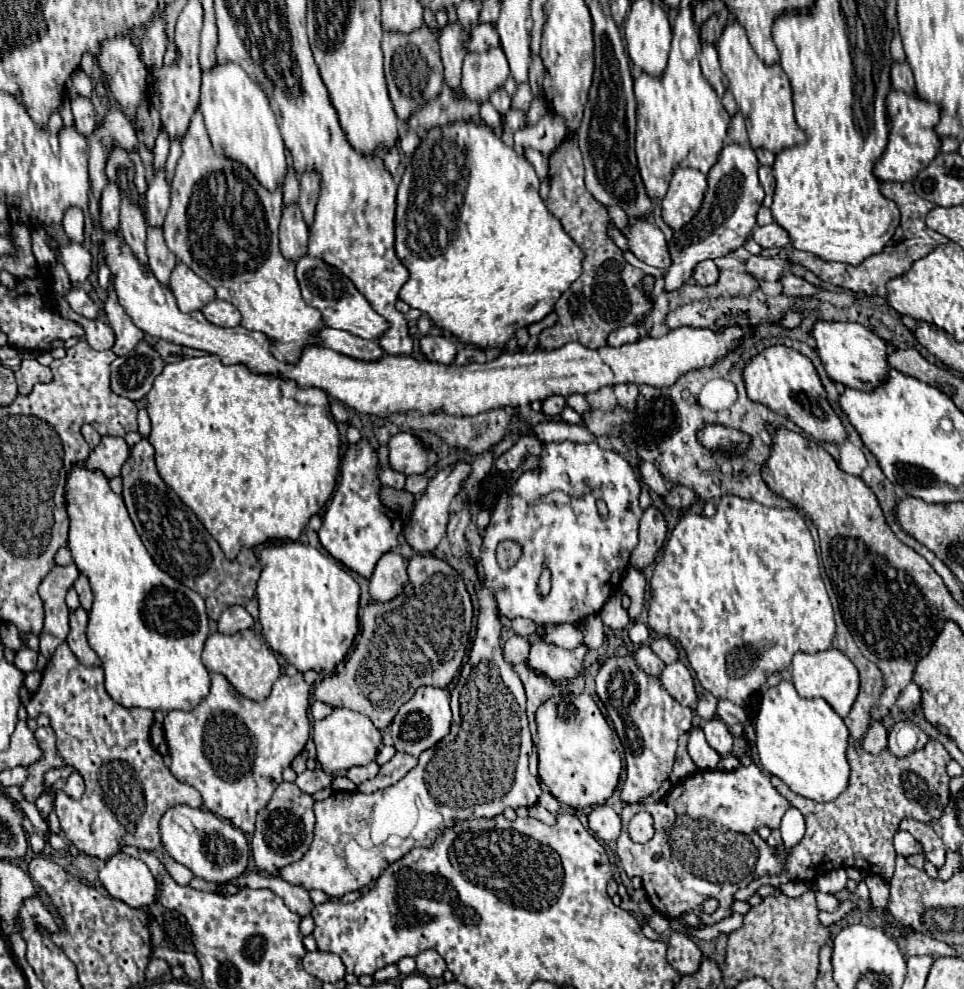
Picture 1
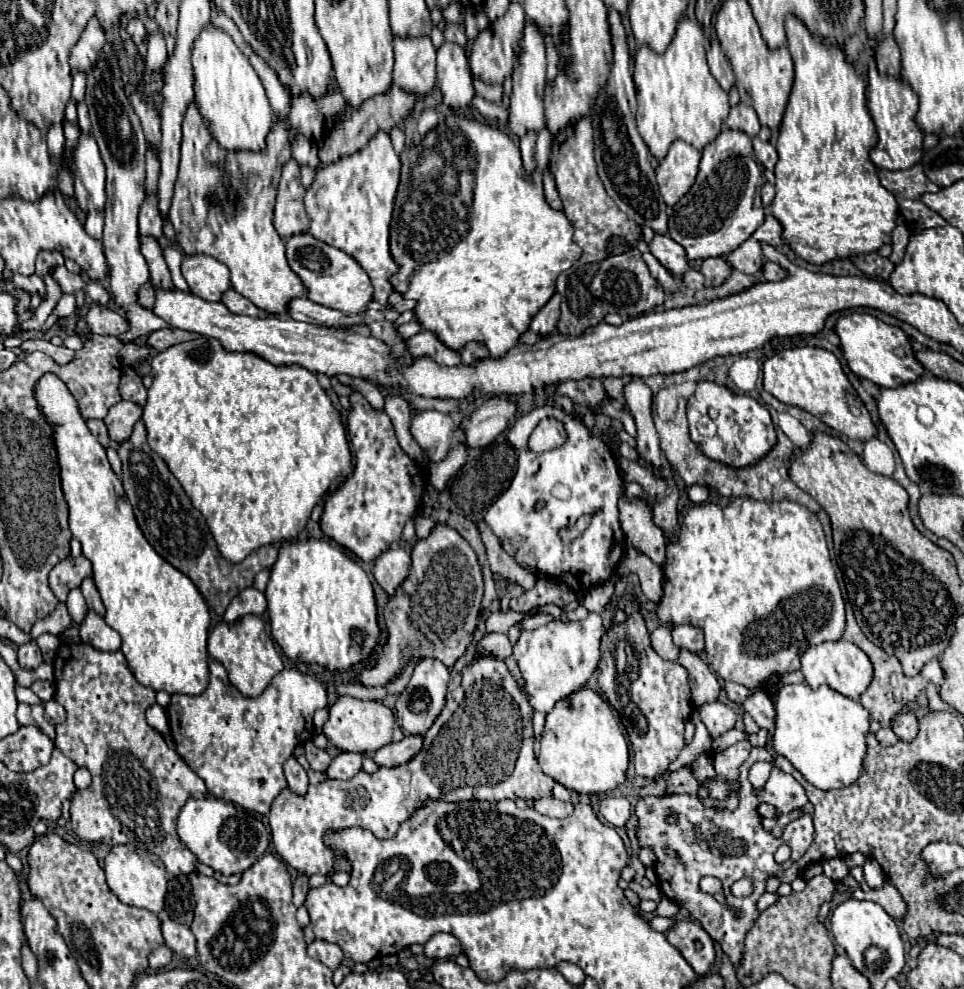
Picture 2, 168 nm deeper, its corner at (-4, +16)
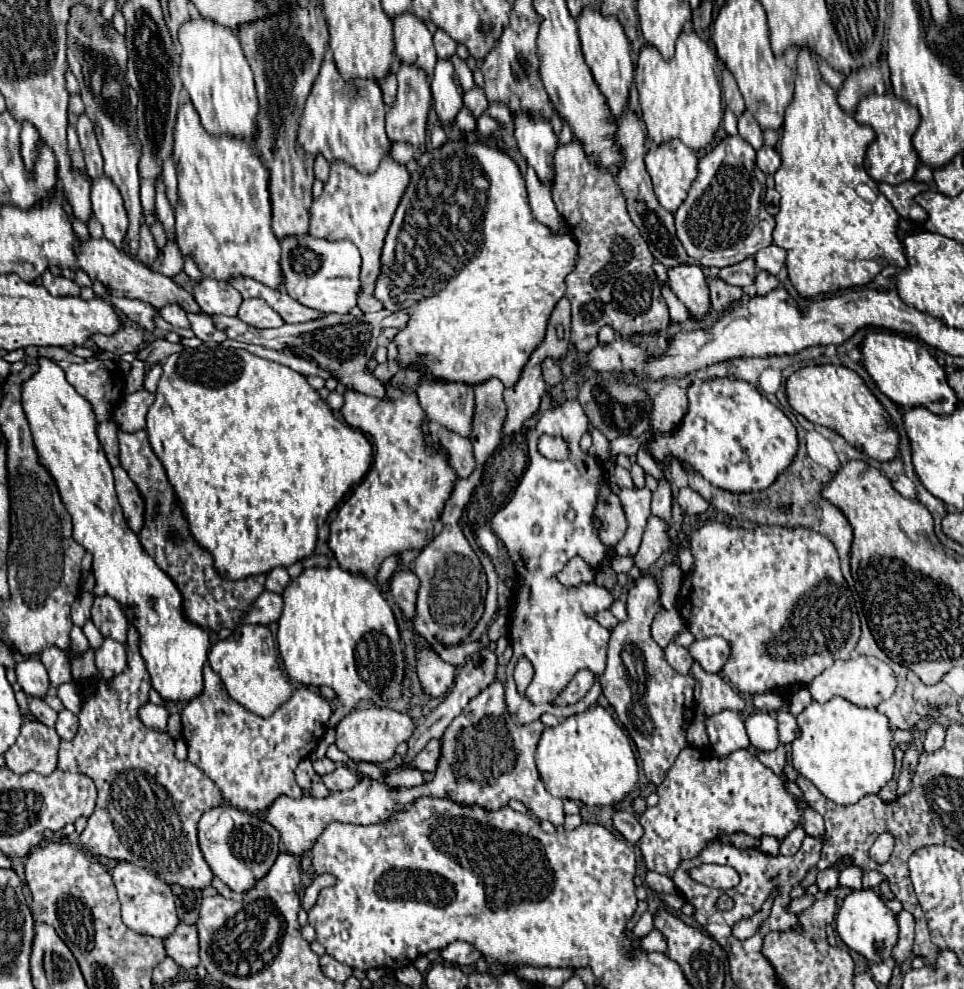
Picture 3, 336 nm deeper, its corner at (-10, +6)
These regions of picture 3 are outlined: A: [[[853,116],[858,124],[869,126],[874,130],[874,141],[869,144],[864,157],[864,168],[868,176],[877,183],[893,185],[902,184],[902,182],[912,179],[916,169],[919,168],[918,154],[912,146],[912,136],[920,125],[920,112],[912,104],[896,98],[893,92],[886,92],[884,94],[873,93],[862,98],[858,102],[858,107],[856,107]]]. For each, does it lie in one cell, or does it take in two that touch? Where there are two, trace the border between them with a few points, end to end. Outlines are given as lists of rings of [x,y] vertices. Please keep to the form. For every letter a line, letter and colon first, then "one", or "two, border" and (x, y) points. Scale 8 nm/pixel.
A: one

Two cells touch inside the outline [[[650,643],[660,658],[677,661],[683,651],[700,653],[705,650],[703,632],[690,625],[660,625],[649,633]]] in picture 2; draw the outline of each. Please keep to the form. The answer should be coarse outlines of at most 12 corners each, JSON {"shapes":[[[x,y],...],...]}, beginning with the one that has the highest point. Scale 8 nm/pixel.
{"shapes":[[[669,625],[649,633],[650,643],[660,658],[677,661],[679,653]],[[671,625],[674,645],[683,651],[705,650],[703,632]]]}

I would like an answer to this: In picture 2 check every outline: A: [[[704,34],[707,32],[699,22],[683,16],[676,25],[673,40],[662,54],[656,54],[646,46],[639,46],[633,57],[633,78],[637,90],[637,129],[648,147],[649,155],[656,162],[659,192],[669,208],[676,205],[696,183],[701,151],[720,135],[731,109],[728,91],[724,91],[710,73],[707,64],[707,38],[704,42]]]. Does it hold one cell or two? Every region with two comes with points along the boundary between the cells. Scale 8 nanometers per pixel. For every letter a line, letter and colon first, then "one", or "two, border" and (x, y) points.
A: two, border (700, 151), (683, 139), (677, 139), (669, 147), (667, 154), (656, 162)

